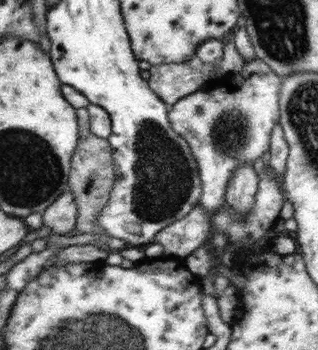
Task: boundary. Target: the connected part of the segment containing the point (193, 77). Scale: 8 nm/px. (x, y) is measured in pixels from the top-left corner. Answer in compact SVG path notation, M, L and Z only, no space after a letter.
M196 55L193 59L172 64L152 65L146 73L150 89L155 92L168 107L183 96L198 91L210 81L220 62L202 64Z

